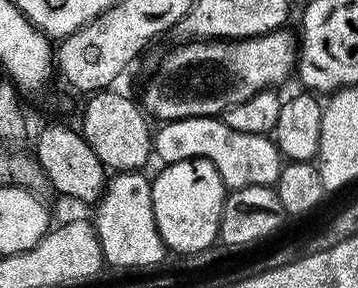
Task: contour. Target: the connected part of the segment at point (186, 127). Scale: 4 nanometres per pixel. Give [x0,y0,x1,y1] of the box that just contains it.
[154,117,282,190]

